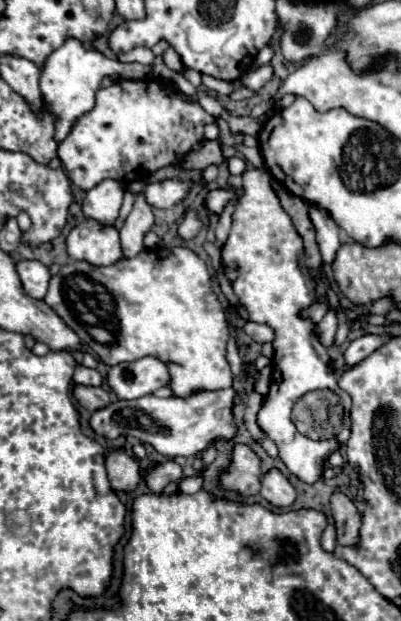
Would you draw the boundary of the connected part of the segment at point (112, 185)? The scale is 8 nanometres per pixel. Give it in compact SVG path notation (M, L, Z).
M105 180L91 188L83 200L83 214L97 220L103 226L113 226L119 218L119 208L123 202L123 184L117 180Z

